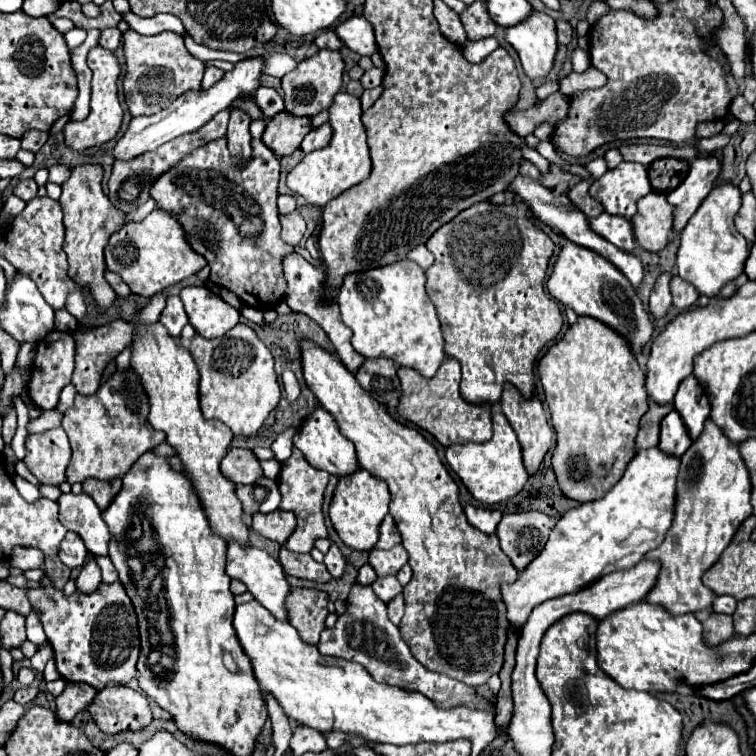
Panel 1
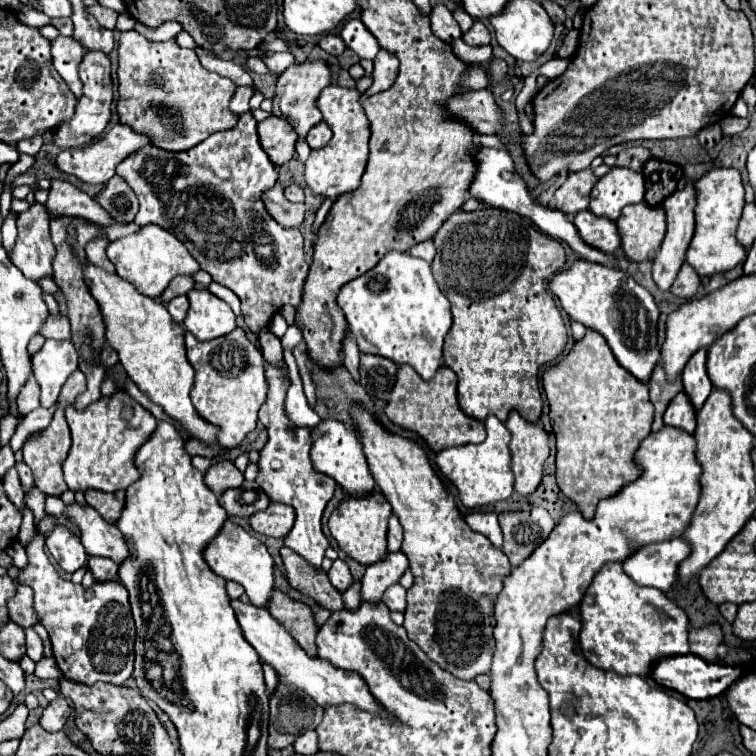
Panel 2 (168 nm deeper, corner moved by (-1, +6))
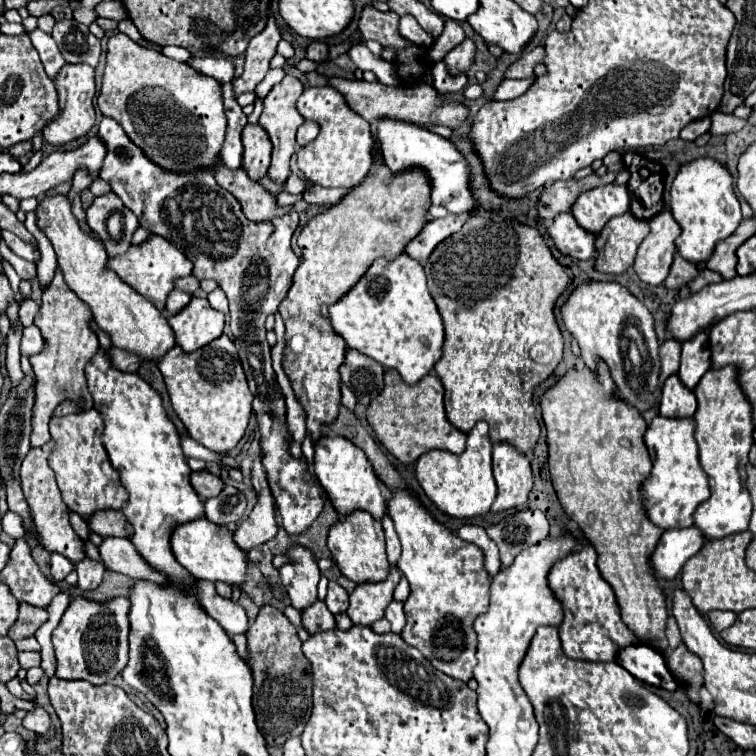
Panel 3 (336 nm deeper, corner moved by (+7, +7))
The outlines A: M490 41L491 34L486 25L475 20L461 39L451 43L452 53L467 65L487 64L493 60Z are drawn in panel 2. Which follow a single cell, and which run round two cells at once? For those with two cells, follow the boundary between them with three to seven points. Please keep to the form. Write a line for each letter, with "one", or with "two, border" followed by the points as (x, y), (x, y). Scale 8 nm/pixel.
A: two, border (461, 37), (467, 44), (488, 46)

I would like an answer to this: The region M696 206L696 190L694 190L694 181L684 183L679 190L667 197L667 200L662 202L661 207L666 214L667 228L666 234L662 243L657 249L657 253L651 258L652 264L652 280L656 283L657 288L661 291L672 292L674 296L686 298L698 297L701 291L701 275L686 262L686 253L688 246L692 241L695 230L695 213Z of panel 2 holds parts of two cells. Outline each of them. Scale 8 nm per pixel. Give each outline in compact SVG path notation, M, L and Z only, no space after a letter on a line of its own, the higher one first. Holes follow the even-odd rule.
M694 181L688 182L687 184L684 183L679 190L675 191L670 197L667 197L667 200L661 204L664 214L666 214L666 234L659 249L657 249L657 253L651 258L652 280L654 280L657 288L661 289L661 291L669 292L682 264L686 262L687 249L692 241L695 230L694 206L696 206Z
M688 262L682 264L680 271L677 273L676 280L674 280L673 285L671 285L669 292L672 292L674 296L686 298L698 297L701 291L701 275L698 275L697 271L689 265Z

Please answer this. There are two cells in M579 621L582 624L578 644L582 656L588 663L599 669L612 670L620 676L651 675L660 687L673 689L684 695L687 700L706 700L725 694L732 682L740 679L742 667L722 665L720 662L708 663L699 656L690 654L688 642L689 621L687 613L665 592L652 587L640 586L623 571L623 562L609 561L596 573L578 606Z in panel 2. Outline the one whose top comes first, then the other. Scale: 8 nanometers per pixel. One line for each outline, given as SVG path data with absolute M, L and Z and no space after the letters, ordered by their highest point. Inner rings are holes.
M609 561L600 568L578 608L582 624L578 644L582 656L594 667L644 678L659 660L690 654L687 613L665 592L634 583L624 573L623 562Z
M689 654L687 656L671 656L670 659L659 660L651 668L650 675L660 687L673 689L684 695L687 700L706 700L725 694L732 682L740 679L744 672L742 667L722 665L720 662L708 663L699 656Z

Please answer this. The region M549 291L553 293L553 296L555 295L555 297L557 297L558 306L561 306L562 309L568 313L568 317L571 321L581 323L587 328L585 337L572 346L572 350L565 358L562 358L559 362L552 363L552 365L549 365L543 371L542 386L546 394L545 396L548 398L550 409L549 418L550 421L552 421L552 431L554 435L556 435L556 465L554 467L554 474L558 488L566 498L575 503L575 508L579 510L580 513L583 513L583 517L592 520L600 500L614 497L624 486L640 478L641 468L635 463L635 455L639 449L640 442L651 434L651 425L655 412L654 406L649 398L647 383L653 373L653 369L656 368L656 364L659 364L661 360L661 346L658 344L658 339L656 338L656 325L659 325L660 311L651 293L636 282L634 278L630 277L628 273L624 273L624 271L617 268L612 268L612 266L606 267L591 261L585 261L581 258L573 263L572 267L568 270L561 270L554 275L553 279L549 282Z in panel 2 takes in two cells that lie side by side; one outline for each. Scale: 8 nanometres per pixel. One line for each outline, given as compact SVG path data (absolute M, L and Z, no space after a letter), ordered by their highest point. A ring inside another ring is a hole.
M579 258L568 270L561 270L549 282L549 291L558 299L571 321L576 321L604 337L611 349L614 358L628 373L636 377L637 381L647 384L649 377L661 360L661 346L656 338L656 325L659 325L660 311L651 293L628 273L617 268L606 267L591 261Z
M587 329L585 334L586 335L582 340L577 341L572 346L572 350L565 356L565 358L562 358L559 362L552 363L552 365L549 365L543 371L542 386L544 393L546 394L545 396L548 398L547 400L550 409L549 418L550 421L552 421L552 431L554 432L554 435L556 435L556 465L554 467L554 474L558 488L566 498L575 503L575 508L579 510L580 513L583 513L583 517L592 520L600 500L603 500L603 498L614 497L614 495L619 493L624 486L636 481L637 478L640 478L641 468L635 463L635 455L639 449L640 442L651 434L651 425L655 409L649 398L647 384L642 384L640 381L637 381L636 377L633 377L631 373L628 373L628 371L616 361L616 358L614 358L604 337L601 337L599 333L596 333L596 331L591 329Z

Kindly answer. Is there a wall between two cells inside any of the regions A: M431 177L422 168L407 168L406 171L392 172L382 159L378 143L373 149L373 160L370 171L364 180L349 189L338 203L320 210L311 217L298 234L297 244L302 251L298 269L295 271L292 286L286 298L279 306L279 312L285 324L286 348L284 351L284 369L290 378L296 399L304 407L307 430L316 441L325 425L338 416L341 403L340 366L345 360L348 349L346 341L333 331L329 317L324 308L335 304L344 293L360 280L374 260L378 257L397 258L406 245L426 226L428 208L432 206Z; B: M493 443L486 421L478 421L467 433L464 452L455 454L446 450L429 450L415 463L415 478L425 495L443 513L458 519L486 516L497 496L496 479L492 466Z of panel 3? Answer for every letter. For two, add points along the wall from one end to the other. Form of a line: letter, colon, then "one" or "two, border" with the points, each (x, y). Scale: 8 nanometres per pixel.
A: one
B: one

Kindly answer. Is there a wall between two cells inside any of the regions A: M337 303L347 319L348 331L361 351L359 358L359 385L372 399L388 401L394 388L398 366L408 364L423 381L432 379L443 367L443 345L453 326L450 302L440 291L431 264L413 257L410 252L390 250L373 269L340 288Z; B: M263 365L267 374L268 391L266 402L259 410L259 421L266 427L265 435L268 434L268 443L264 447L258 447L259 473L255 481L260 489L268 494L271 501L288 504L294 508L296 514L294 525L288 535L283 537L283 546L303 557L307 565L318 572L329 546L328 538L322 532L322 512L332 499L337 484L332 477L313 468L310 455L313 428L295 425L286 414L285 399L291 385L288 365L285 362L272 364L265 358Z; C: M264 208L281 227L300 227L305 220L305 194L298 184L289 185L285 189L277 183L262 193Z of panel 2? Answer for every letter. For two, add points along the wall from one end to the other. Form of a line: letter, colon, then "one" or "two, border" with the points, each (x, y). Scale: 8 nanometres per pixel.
A: two, border (361, 353), (367, 352), (385, 356), (397, 366)
B: one
C: two, border (285, 189), (283, 193), (289, 200), (304, 202)

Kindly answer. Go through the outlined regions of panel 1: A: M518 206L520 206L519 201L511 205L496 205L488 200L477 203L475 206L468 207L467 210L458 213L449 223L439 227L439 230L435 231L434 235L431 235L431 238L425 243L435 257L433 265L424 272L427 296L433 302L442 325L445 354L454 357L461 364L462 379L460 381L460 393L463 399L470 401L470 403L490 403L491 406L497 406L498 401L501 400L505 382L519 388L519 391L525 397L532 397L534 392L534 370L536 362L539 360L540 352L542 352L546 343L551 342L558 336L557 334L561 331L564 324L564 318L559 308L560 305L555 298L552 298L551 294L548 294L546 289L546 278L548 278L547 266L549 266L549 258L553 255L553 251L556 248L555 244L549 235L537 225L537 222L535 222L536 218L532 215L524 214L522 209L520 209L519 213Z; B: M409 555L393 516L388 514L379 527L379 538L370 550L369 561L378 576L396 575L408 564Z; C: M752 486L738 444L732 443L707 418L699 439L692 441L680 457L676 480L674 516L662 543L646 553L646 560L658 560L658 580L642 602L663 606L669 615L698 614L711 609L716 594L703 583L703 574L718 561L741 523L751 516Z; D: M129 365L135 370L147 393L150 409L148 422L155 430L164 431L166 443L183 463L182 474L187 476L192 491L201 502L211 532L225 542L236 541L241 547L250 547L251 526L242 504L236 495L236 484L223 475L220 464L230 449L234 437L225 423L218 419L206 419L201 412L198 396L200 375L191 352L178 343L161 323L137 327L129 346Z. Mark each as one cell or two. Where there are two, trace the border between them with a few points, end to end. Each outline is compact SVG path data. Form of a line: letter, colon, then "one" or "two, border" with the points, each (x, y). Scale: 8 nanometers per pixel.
A: one
B: two, border (401, 542), (394, 544), (390, 548), (374, 548)
C: one
D: one

